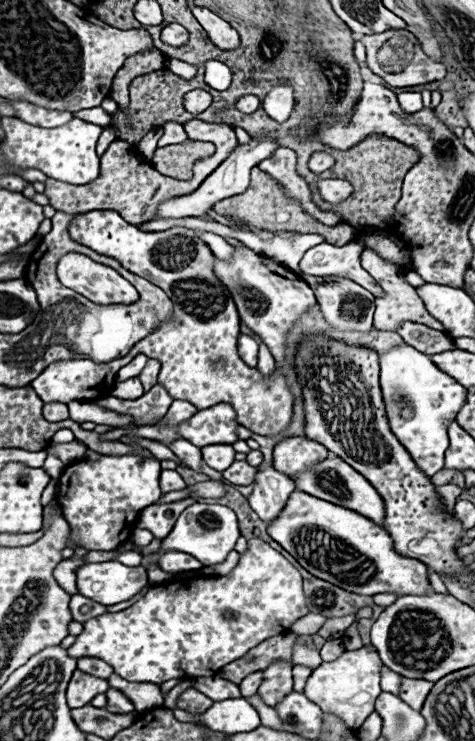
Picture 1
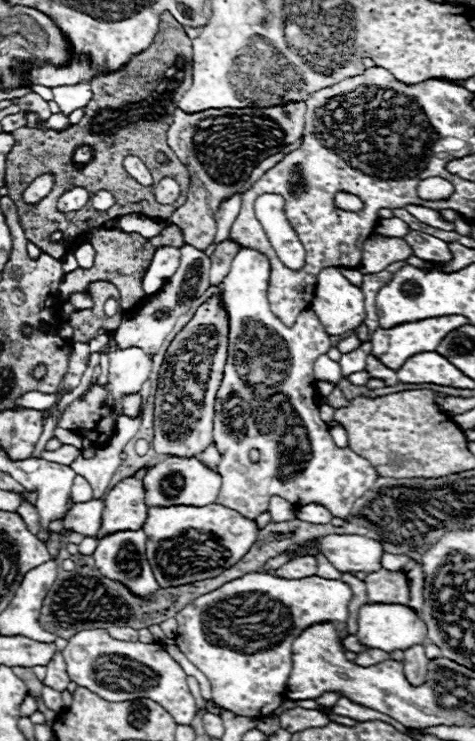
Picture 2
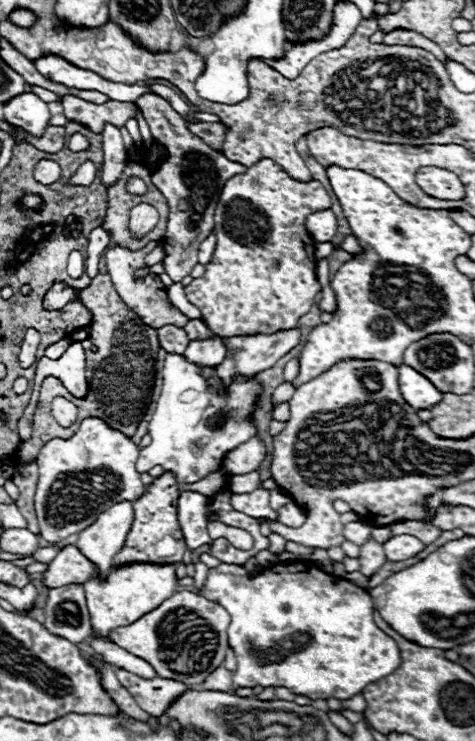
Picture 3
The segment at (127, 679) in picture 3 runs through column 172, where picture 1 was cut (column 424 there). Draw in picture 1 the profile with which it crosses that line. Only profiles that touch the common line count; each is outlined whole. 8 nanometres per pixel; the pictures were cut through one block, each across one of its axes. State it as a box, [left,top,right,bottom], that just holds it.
[400,678,432,710]

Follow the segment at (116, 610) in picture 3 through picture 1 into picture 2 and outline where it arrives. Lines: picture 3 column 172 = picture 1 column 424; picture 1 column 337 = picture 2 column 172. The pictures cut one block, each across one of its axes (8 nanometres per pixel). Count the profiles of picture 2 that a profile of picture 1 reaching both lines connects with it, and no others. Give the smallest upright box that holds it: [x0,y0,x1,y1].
[144,504,258,586]

